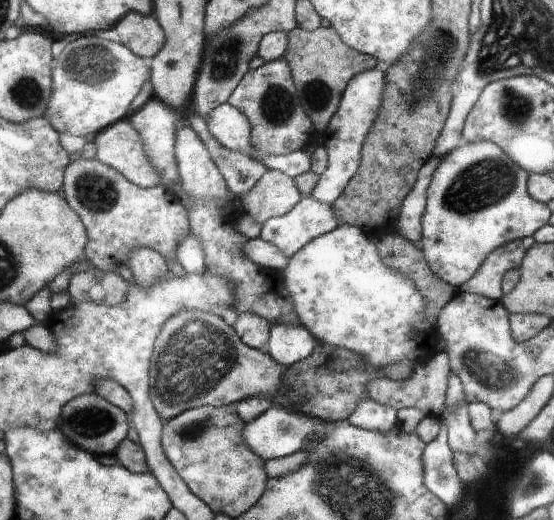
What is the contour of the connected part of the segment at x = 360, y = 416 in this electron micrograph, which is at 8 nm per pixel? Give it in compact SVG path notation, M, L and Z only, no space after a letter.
M366 396L347 420L362 429L388 433L397 424L396 413L395 407L379 404Z

